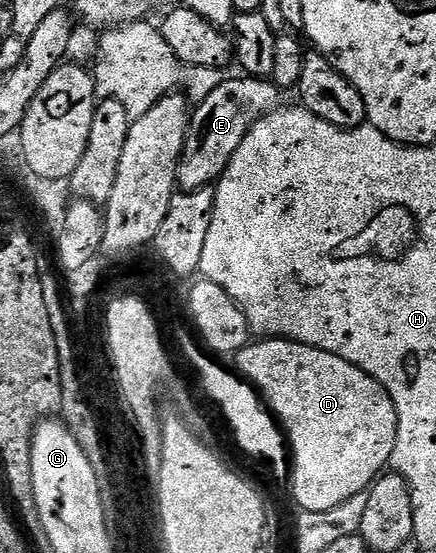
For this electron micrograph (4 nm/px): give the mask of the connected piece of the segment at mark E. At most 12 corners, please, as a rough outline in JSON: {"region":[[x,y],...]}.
{"region":[[269,80],[210,87],[189,118],[175,181],[218,182],[241,140],[280,109]]}

